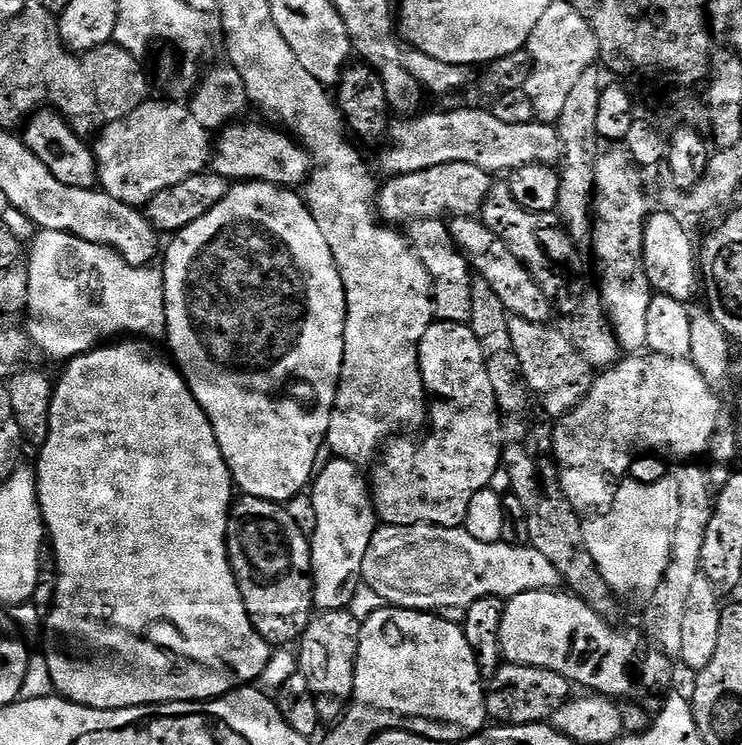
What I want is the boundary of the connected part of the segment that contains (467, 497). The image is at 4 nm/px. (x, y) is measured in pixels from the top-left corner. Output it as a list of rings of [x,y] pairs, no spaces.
[[[437,319],[428,329],[426,334],[422,334],[420,343],[420,369],[424,379],[424,390],[430,397],[430,407],[428,410],[428,420],[426,433],[428,437],[413,450],[412,456],[400,456],[400,448],[396,442],[389,443],[381,451],[374,467],[370,472],[370,495],[372,504],[376,507],[376,514],[381,525],[393,524],[394,526],[414,526],[415,524],[433,524],[439,528],[459,528],[466,518],[466,510],[470,510],[470,502],[478,490],[489,487],[493,483],[492,479],[496,476],[496,471],[502,468],[502,449],[500,447],[500,411],[496,405],[496,395],[494,385],[490,382],[490,374],[486,374],[486,358],[482,358],[482,346],[474,334],[474,330],[467,324],[458,322],[444,321]]]

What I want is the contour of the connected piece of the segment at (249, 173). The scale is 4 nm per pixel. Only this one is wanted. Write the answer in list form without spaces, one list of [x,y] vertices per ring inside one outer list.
[[[242,122],[227,125],[215,137],[214,155],[210,161],[211,171],[229,182],[257,180],[293,190],[307,185],[314,161],[287,131],[275,132],[274,129],[266,128],[262,124],[240,123]]]

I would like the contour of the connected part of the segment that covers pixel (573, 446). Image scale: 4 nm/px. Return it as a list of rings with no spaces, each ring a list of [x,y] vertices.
[[[628,354],[615,366],[603,369],[593,379],[588,397],[572,412],[559,417],[552,433],[552,450],[556,453],[556,463],[560,466],[560,481],[566,498],[570,498],[575,508],[584,514],[593,510],[606,510],[612,504],[614,495],[612,476],[627,477],[632,461],[637,456],[677,456],[680,462],[688,462],[693,459],[691,456],[700,456],[703,452],[705,455],[721,427],[720,400],[712,392],[715,391],[702,376],[702,370],[698,370],[691,359]]]

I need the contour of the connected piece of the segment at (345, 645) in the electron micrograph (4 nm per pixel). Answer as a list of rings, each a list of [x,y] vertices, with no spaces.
[[[349,610],[320,612],[313,615],[298,641],[298,668],[310,682],[318,714],[325,725],[335,725],[351,701],[361,623]]]

